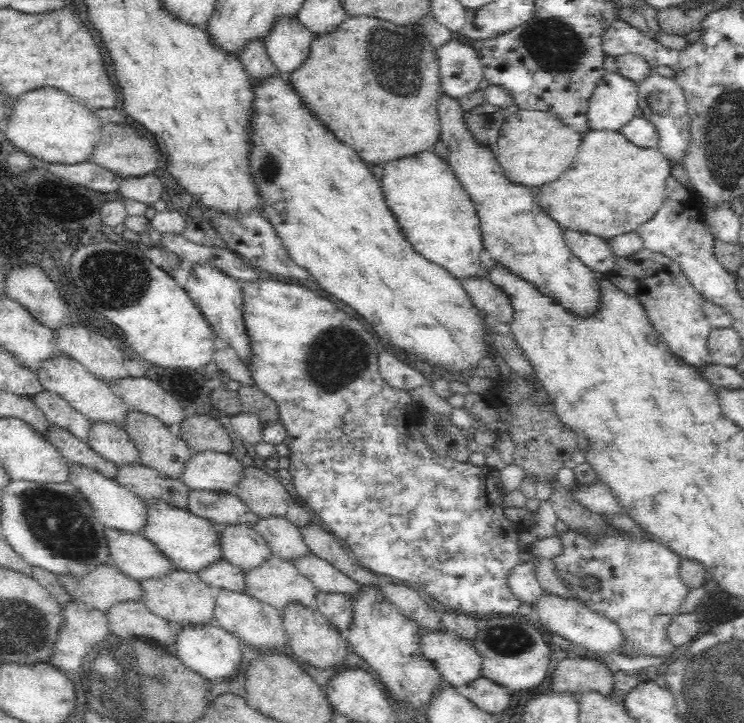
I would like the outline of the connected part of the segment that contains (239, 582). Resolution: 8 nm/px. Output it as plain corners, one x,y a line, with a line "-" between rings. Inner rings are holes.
225,559
211,562
197,573
202,581
215,590
225,588
242,592
245,589
244,570

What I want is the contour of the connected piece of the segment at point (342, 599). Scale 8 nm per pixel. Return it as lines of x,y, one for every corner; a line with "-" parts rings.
317,590
313,608
318,609
339,631
349,628
352,605
349,595

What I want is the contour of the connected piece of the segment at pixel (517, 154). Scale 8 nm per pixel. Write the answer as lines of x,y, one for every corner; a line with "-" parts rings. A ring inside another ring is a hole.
541,110
506,112
500,136
495,147
495,157
504,176
514,184
539,186
558,180
574,162
583,135
564,124
556,115

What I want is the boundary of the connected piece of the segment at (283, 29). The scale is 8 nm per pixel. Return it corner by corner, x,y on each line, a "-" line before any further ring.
284,15
274,19
263,39
278,73
288,75
308,56
314,37
297,16

